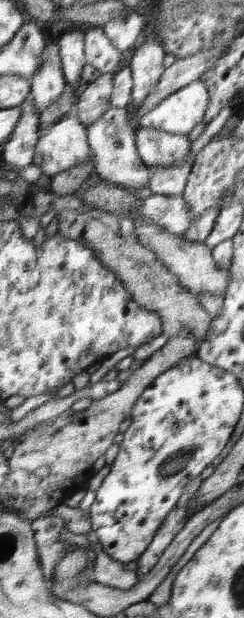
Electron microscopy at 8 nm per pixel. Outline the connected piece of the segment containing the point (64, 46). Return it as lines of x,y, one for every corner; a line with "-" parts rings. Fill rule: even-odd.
66,29
57,39
63,73
66,75
67,84
70,87
76,87
76,84
79,84
82,68
87,63
84,35
83,31

